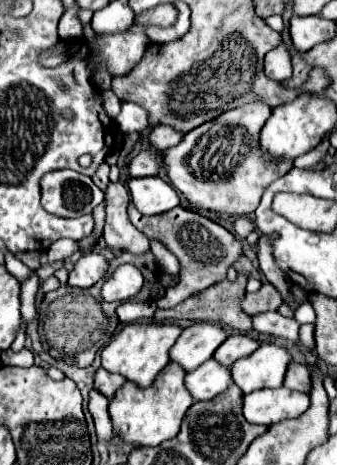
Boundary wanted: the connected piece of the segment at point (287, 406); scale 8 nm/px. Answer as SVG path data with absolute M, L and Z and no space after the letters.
M287 387L279 389L259 389L243 397L243 415L249 423L273 425L283 419L297 419L309 409L309 395L301 391L291 391Z

